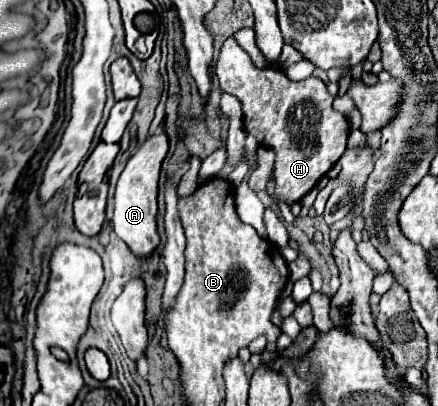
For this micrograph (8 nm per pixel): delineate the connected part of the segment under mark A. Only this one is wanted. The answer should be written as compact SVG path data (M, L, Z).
M166 133L148 137L146 143L140 147L140 151L128 161L126 169L122 171L116 195L114 195L114 217L112 227L114 233L128 245L128 249L140 257L146 259L154 253L154 249L160 245L160 235L156 227L156 213L158 213L158 177L160 177L160 165L168 151L168 137Z

